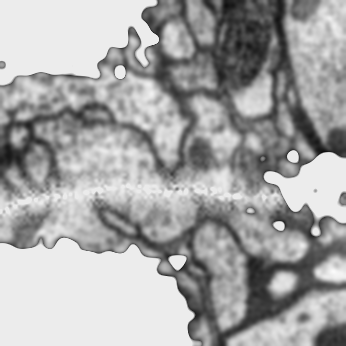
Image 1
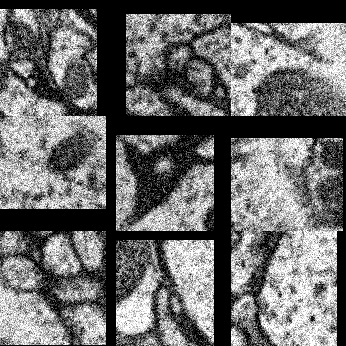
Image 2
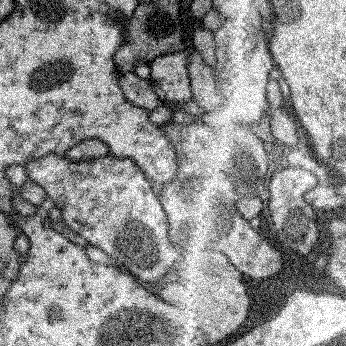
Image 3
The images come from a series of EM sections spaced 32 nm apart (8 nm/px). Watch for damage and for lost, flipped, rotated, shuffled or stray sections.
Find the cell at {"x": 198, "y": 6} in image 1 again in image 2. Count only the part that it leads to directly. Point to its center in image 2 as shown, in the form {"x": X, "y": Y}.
{"x": 91, "y": 246}

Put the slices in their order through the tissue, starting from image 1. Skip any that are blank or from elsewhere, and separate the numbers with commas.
1, 2, 3

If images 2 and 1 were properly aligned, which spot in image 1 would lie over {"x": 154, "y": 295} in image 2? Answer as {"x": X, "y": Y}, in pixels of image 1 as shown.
{"x": 274, "y": 76}

